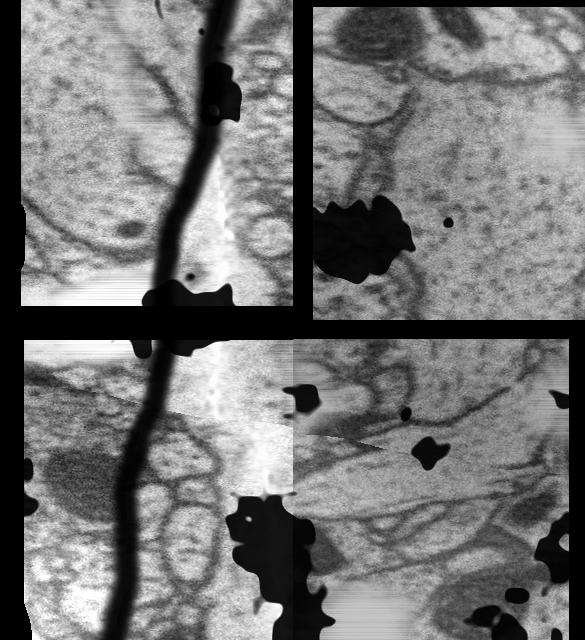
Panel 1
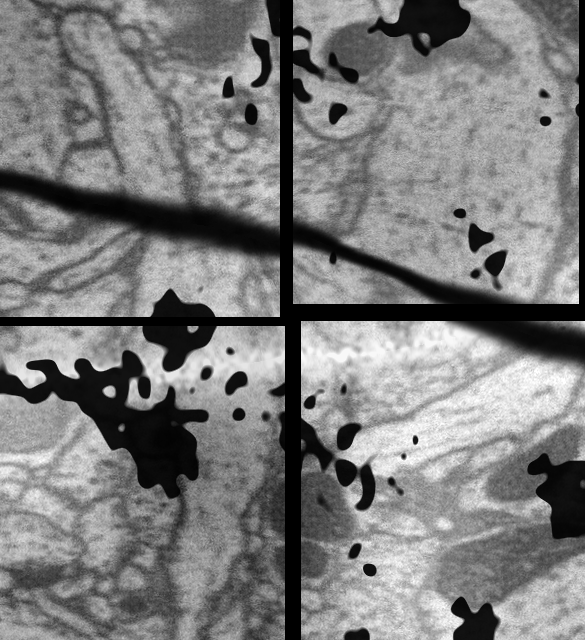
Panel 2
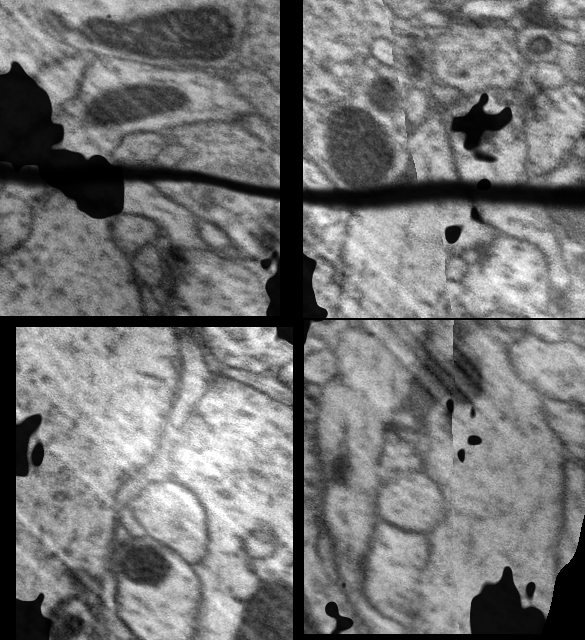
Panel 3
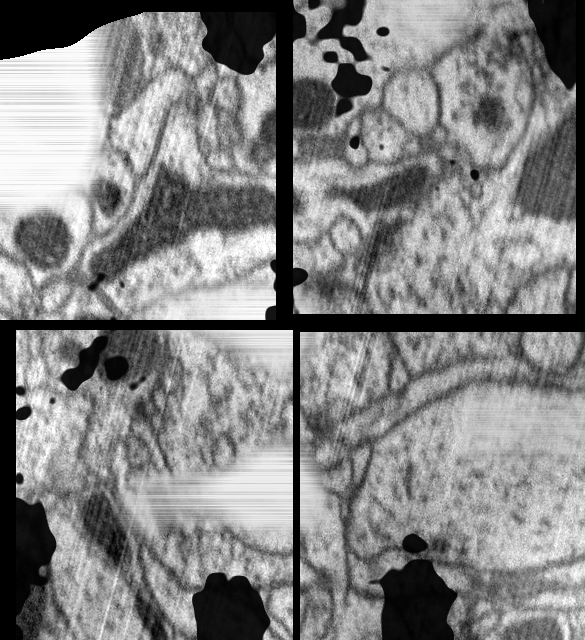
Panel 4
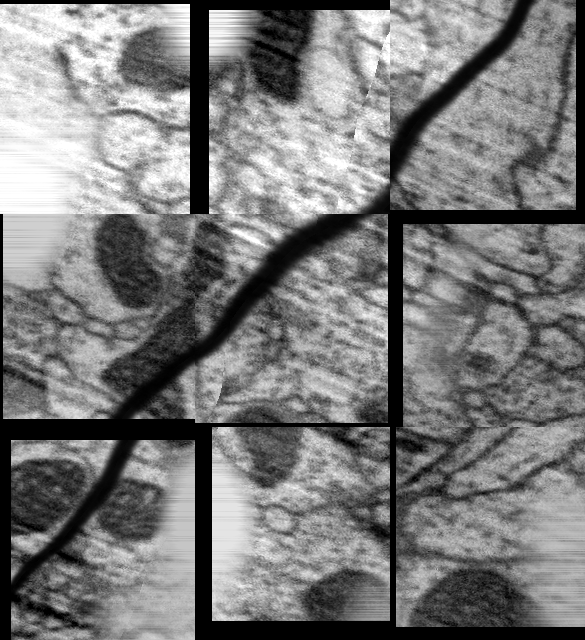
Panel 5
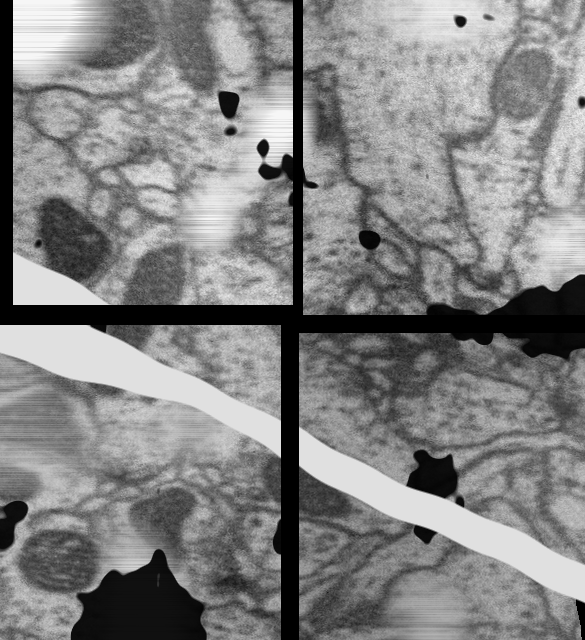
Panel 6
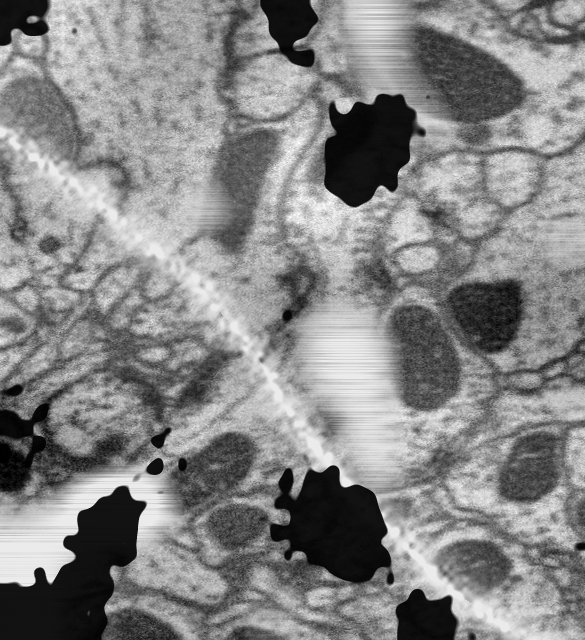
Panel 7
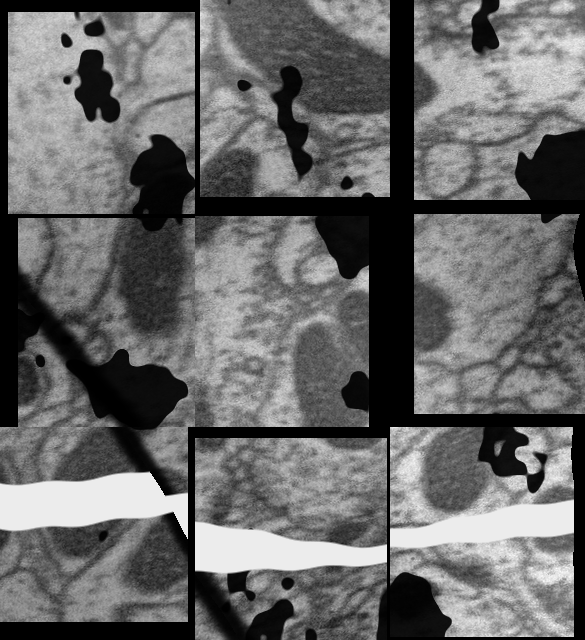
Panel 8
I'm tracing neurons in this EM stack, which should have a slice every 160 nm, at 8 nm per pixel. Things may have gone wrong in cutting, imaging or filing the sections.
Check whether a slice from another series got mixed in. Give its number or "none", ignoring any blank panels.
none

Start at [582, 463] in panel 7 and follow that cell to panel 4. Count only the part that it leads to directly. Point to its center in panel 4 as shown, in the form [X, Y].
[134, 130]

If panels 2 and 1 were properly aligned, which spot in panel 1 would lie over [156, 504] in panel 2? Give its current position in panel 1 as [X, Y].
[186, 559]

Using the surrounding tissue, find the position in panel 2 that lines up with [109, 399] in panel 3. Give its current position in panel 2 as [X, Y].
[423, 190]

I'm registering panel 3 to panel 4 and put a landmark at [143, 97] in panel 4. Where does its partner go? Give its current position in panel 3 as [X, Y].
[559, 230]

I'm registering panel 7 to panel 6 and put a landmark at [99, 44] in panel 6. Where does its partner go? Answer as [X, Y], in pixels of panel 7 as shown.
[458, 101]

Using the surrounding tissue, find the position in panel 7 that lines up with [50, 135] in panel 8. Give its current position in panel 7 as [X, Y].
[164, 69]

